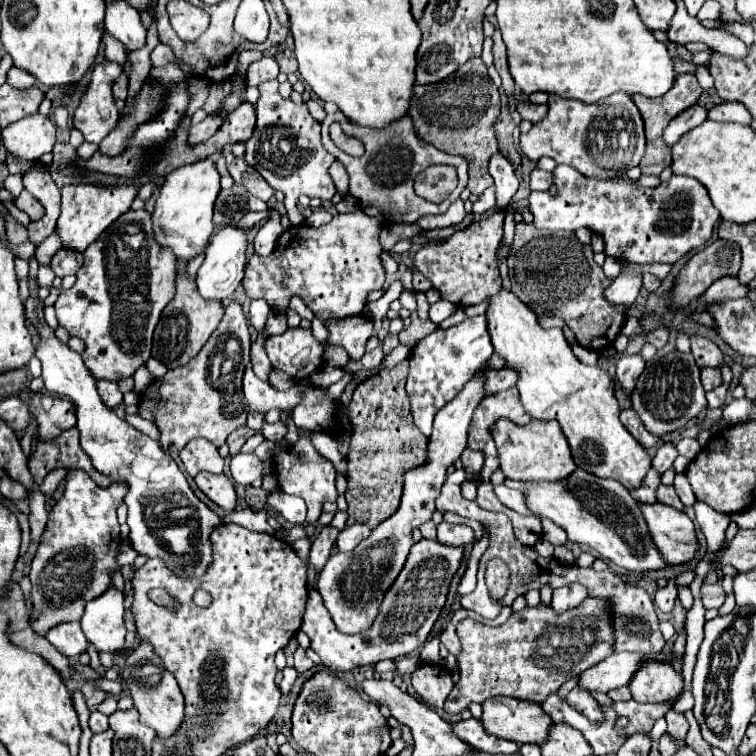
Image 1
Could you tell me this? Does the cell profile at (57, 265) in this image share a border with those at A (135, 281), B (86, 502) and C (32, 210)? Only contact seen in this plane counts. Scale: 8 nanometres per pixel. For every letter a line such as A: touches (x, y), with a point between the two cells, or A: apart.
A: touches (81, 264)
B: apart
C: apart

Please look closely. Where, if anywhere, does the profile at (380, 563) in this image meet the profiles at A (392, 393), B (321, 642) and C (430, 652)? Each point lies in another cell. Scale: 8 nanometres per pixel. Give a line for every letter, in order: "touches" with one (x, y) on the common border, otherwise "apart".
A: touches (402, 485)
B: touches (379, 608)
C: apart

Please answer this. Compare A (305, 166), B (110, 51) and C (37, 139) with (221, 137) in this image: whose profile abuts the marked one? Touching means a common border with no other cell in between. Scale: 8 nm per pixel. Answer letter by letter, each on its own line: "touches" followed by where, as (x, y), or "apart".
A: touches (255, 123)
B: apart
C: apart

